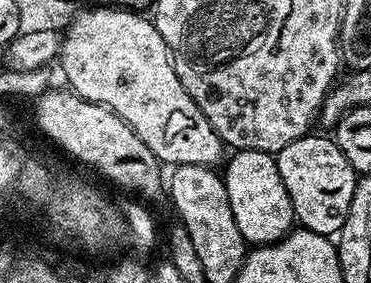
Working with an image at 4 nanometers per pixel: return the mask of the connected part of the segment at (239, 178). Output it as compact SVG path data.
M242 148L223 164L223 179L227 186L227 198L231 201L231 214L235 214L235 226L243 234L246 245L260 246L282 240L294 227L293 203L279 178L279 166L274 153Z

